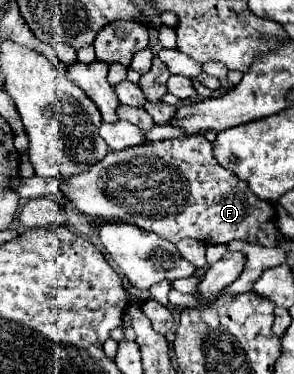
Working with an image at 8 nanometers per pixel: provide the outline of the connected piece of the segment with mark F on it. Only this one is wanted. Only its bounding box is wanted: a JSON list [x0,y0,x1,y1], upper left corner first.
[18,135,278,247]

